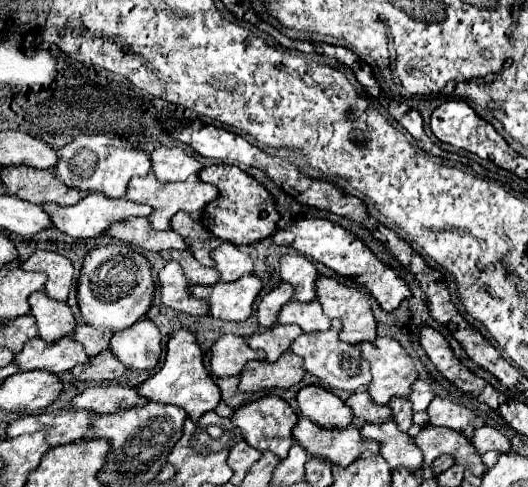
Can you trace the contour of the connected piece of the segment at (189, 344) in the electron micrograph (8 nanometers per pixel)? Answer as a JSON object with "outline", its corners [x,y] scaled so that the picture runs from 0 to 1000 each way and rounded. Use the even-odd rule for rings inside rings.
{"outline":[[[339,676],[335,684],[328,684],[328,692],[316,704],[316,737],[313,737],[309,754],[290,774],[271,782],[259,795],[259,803],[278,823],[331,832],[331,836],[350,840],[366,869],[373,869],[384,848],[403,844],[419,823],[415,795],[407,791],[403,774],[384,754],[384,725],[381,725],[381,717],[373,708],[373,696],[354,676]]]}

